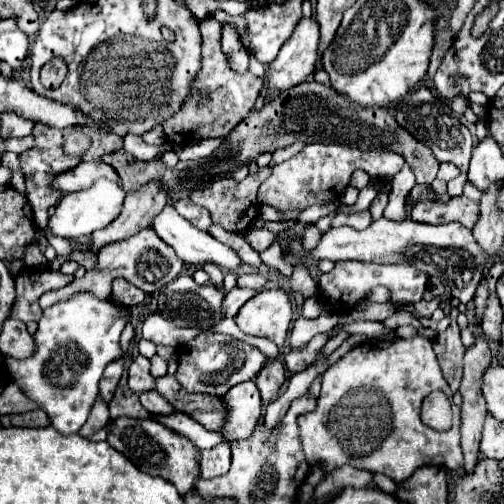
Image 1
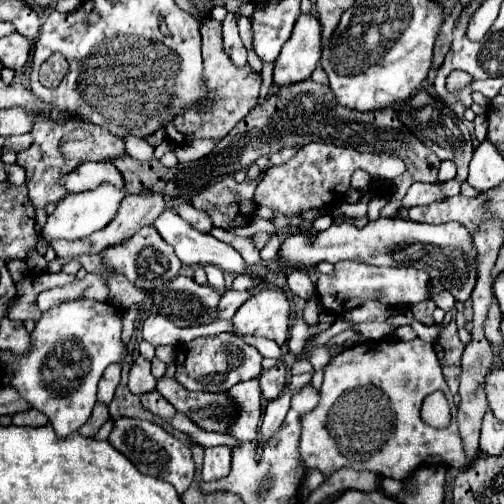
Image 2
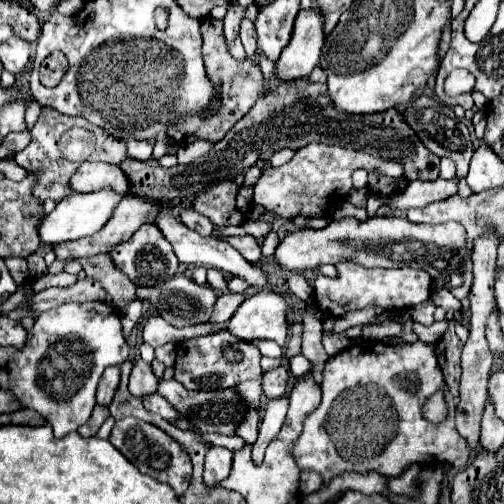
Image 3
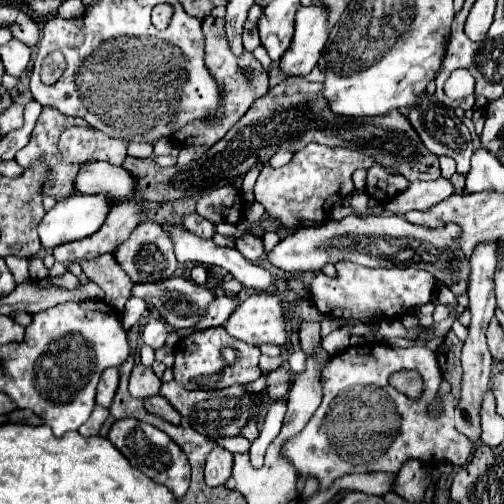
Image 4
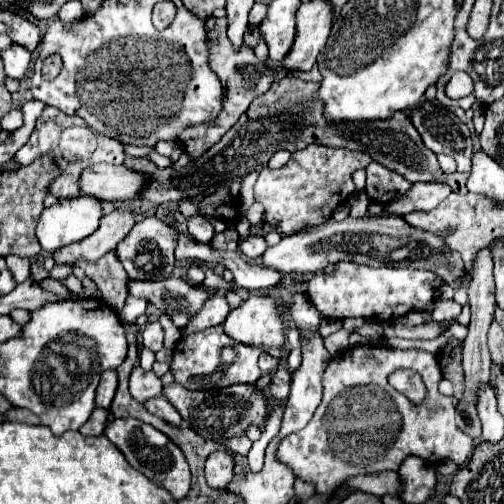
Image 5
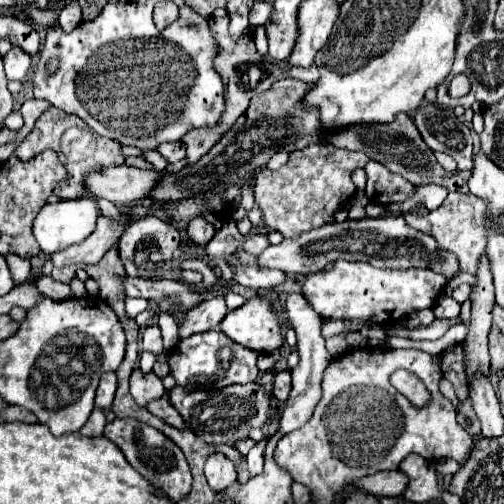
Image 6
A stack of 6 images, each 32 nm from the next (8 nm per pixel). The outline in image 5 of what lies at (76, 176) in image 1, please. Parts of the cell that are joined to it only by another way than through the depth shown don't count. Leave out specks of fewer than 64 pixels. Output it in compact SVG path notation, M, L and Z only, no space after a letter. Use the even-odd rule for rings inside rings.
M92 164L80 176L80 192L88 196L98 196L108 202L128 202L140 194L140 188L146 186L146 178L140 172L132 172L126 166L112 166L112 164Z

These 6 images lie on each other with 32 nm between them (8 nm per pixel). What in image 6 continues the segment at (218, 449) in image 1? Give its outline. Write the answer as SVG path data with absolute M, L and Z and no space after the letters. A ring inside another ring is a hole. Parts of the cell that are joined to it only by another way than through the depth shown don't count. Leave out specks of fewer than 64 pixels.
M220 452L212 454L206 460L204 474L206 474L206 480L208 480L210 488L216 490L216 492L226 490L232 482L236 482L236 468L234 468L234 464Z

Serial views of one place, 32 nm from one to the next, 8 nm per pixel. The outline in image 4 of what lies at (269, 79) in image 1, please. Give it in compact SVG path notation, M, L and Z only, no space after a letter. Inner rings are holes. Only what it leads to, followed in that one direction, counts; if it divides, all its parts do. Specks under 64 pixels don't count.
M320 4L302 6L296 14L296 30L292 46L280 58L280 70L284 76L306 76L316 64L318 56L328 40L326 10Z

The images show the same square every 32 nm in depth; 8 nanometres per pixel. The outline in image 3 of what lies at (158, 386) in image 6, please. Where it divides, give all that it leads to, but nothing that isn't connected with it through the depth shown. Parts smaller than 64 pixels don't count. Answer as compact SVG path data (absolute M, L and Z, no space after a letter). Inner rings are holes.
M142 358L136 360L134 366L132 366L128 388L138 398L146 396L146 394L154 394L156 388L158 388L158 378L152 374L150 364L146 364Z

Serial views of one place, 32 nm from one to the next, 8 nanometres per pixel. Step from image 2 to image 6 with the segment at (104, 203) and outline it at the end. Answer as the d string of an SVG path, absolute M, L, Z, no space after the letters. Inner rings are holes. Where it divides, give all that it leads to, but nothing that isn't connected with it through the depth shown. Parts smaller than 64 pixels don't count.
M88 196L76 198L76 200L60 200L56 204L46 204L34 220L34 236L42 252L50 256L72 244L80 244L88 234L92 234L92 228L96 228L98 216L100 216L100 208L96 200Z

